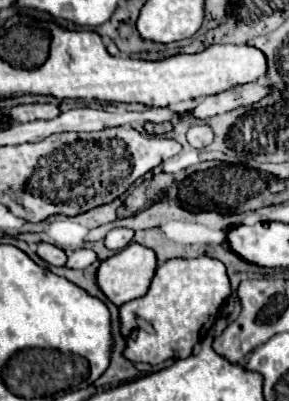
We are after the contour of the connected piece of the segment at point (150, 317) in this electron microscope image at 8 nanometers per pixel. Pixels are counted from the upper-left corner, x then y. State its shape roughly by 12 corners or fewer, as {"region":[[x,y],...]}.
{"region":[[167,260],[119,308],[125,356],[191,356],[231,284],[221,260]]}

